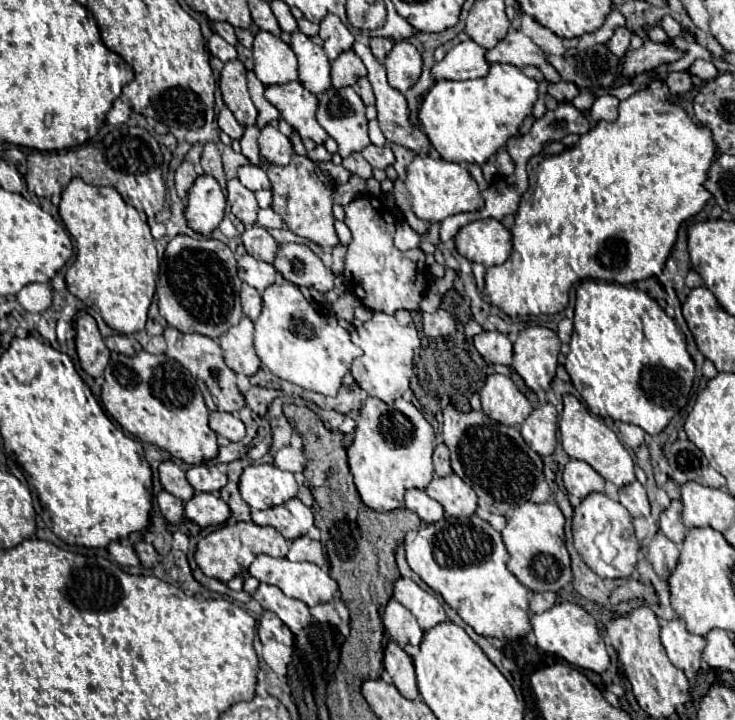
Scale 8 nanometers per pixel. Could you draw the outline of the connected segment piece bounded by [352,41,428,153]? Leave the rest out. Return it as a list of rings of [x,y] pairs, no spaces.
[[[356,41],[352,49],[354,49],[354,53],[364,61],[364,65],[366,65],[366,69],[368,69],[368,75],[366,75],[366,77],[368,77],[372,89],[374,89],[374,95],[376,95],[378,121],[380,121],[380,129],[382,129],[384,137],[386,137],[390,143],[398,143],[398,145],[404,145],[404,147],[408,147],[408,149],[414,149],[414,151],[422,153],[422,151],[428,147],[428,139],[426,139],[426,135],[424,135],[422,131],[418,131],[418,129],[412,127],[412,123],[410,123],[410,119],[408,119],[406,99],[404,99],[404,95],[402,95],[400,91],[396,91],[396,89],[392,89],[392,87],[388,85],[384,65],[372,55],[372,51],[370,51],[370,47],[368,47],[366,43]]]

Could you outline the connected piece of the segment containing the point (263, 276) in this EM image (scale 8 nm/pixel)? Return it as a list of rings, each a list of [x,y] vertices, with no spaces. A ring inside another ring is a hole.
[[[244,255],[238,261],[238,277],[262,293],[268,285],[276,281],[276,271],[270,263],[254,259],[252,255]]]

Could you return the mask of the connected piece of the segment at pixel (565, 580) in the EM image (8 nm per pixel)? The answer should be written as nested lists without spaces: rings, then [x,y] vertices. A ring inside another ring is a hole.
[[[522,503],[518,505],[504,531],[504,545],[508,549],[508,569],[514,577],[534,593],[558,593],[572,581],[570,555],[564,545],[564,515],[556,503]]]

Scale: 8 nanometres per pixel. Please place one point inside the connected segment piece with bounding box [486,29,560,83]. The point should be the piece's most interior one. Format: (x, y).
(516, 49)

